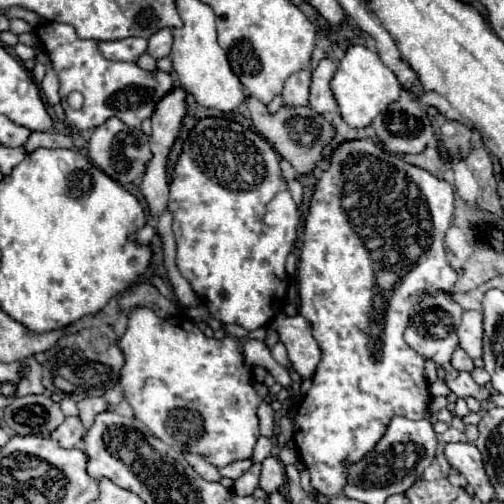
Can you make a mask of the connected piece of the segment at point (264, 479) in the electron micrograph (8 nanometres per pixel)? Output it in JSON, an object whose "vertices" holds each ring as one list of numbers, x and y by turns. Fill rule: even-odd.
{"vertices":[[270,455,262,461,262,473,260,473,260,487,264,491,276,491,284,483,284,465,278,457]]}

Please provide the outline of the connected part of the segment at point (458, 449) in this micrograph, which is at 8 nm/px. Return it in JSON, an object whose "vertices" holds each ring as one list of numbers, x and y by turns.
{"vertices":[[450,443,444,449,448,461,452,467,456,467,472,485,476,491,476,497,482,503,488,503,494,499,494,487,490,483,490,477,486,475,482,455,476,445,472,443]]}

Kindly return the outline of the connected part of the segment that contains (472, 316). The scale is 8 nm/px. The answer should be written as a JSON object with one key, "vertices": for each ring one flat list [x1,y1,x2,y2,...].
{"vertices":[[466,311,462,315,462,321,460,321,456,333,458,333,458,339,460,339,460,347,472,359,482,357,482,337,484,337,482,311]]}

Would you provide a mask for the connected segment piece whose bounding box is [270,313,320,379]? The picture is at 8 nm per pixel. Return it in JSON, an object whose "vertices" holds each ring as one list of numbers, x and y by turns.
{"vertices":[[284,313,270,323,280,333,280,341,288,349,288,357,302,379,312,379,314,369,320,361,320,347,312,337,312,325,306,317,286,317]]}

